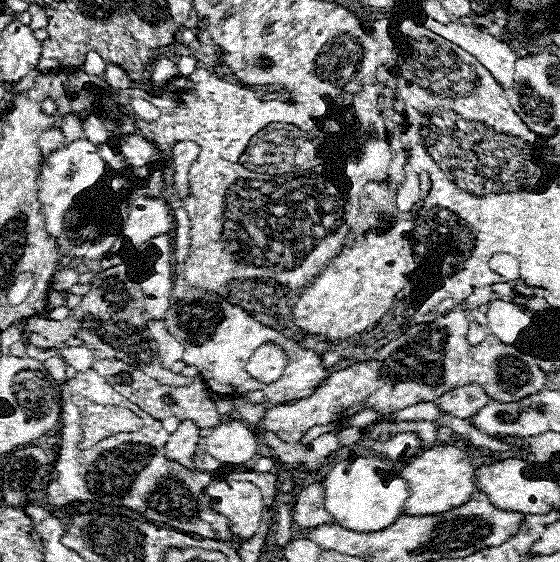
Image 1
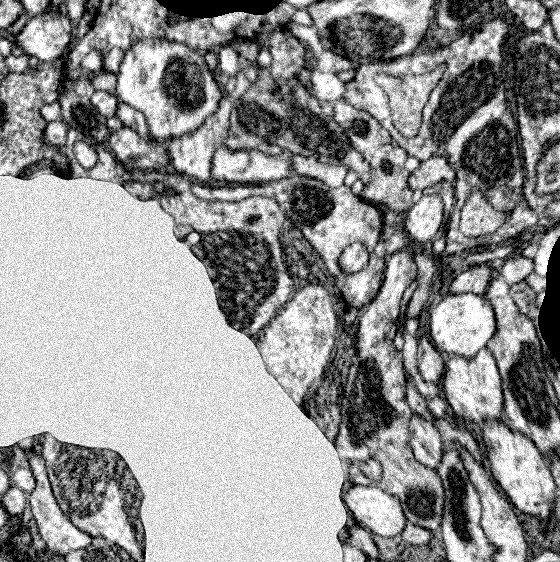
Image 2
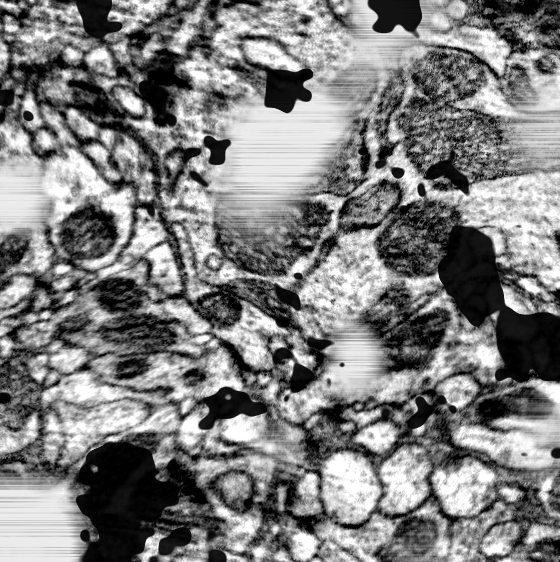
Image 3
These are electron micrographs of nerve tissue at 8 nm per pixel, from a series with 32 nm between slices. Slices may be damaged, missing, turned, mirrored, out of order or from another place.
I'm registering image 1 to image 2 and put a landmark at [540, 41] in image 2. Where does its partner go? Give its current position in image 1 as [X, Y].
[75, 532]

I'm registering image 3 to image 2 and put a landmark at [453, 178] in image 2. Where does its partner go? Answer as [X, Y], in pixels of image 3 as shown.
[194, 455]

